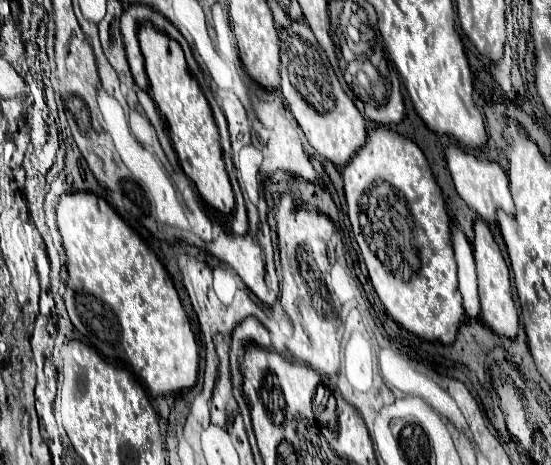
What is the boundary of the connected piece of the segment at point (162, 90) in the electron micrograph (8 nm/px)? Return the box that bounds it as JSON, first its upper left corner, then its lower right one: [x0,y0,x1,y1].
[139,23,235,213]

